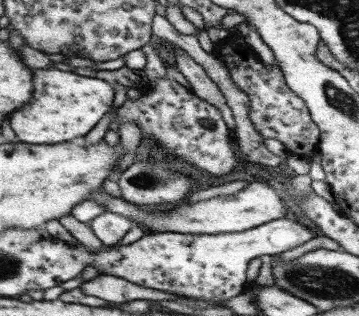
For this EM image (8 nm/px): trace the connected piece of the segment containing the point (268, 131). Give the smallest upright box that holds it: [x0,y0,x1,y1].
[216,28,320,157]

